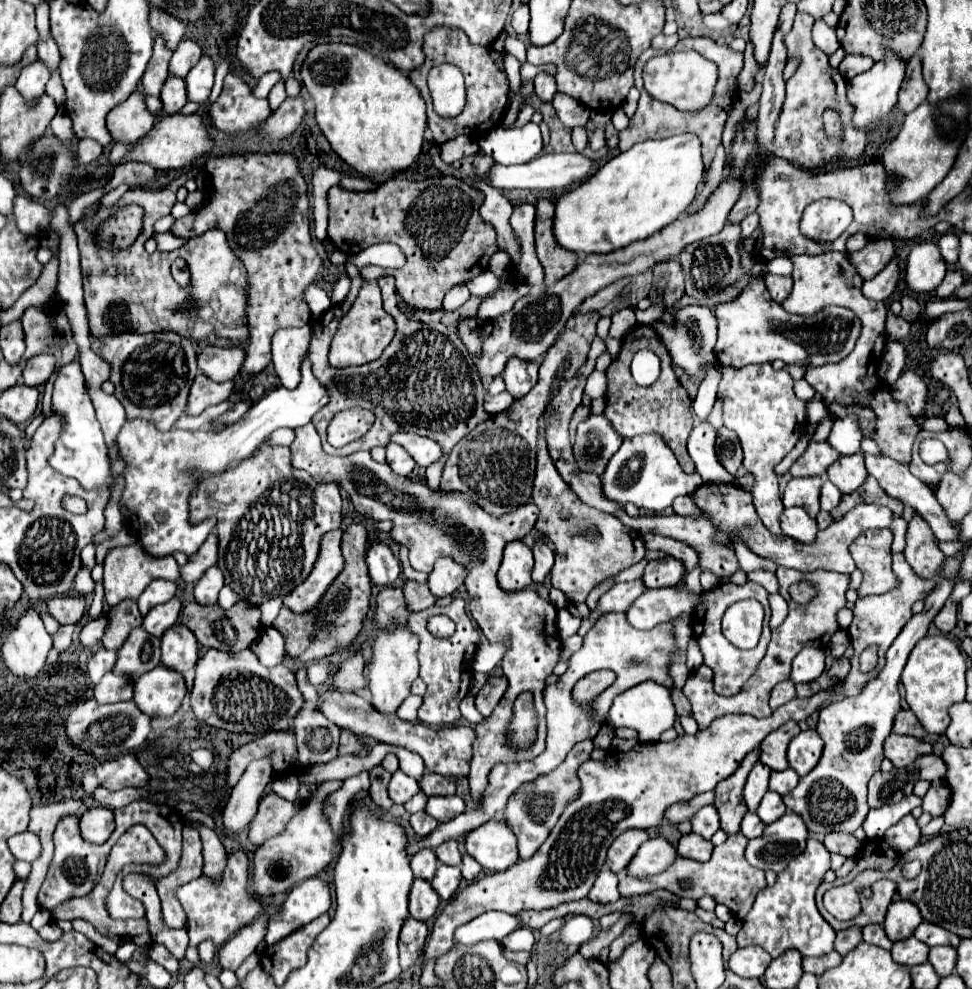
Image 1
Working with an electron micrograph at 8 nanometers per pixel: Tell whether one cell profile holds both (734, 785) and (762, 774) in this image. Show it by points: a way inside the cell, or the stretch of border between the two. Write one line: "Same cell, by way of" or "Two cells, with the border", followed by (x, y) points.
Two cells, with the border (749, 812), (748, 806), (745, 806), (743, 792), (748, 775), (759, 760)

